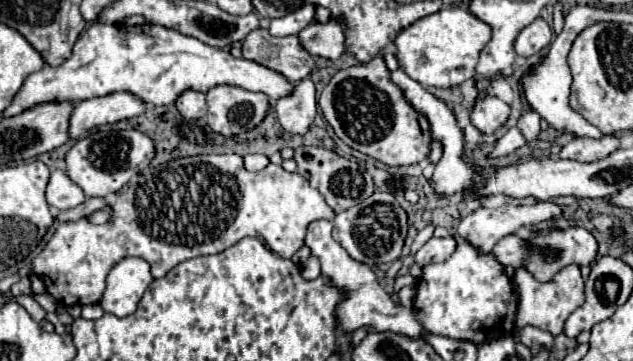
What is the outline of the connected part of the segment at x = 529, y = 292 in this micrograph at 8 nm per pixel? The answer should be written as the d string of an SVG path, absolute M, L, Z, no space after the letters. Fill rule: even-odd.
M567 265L565 269L561 269L561 273L555 273L551 281L547 283L537 281L527 269L517 269L517 273L519 273L519 287L525 287L521 295L521 327L533 325L533 327L549 331L551 335L563 333L563 325L567 317L585 301L583 277L581 277L579 267Z

